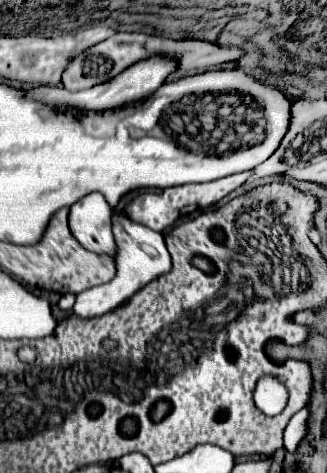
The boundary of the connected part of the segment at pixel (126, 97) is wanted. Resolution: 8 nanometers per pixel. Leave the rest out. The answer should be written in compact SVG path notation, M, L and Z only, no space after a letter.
M153 56L147 60L141 60L137 64L133 64L131 68L123 70L117 78L113 78L111 82L93 86L89 90L81 90L81 92L69 92L65 88L49 88L49 86L37 86L37 88L27 88L25 96L35 100L35 102L45 102L51 104L55 108L77 108L77 110L93 110L93 112L105 112L105 110L113 110L113 108L123 108L125 104L133 104L137 100L143 100L147 96L151 96L169 74L173 74L175 70L175 62L173 58L165 58L165 56Z

